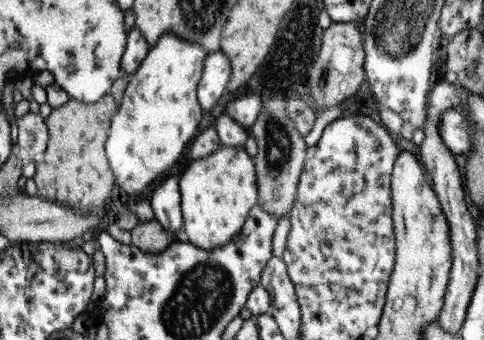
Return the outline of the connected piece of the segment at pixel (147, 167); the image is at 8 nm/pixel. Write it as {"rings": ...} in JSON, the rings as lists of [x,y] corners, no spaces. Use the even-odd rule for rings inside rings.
{"rings":[[[163,35],[150,49],[135,73],[128,77],[128,84],[117,113],[111,118],[106,142],[106,156],[113,170],[114,179],[128,195],[149,197],[151,183],[159,183],[184,166],[182,163],[184,153],[198,134],[199,124],[203,119],[197,88],[203,74],[204,60],[208,57],[205,50],[198,43],[183,40],[177,35]]]}

